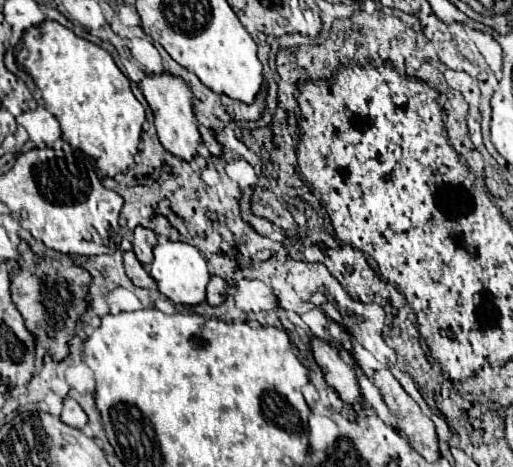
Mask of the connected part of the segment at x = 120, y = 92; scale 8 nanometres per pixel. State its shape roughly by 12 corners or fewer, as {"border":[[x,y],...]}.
{"border":[[56,21],[18,63],[64,141],[106,177],[134,163],[144,107],[102,47]]}

